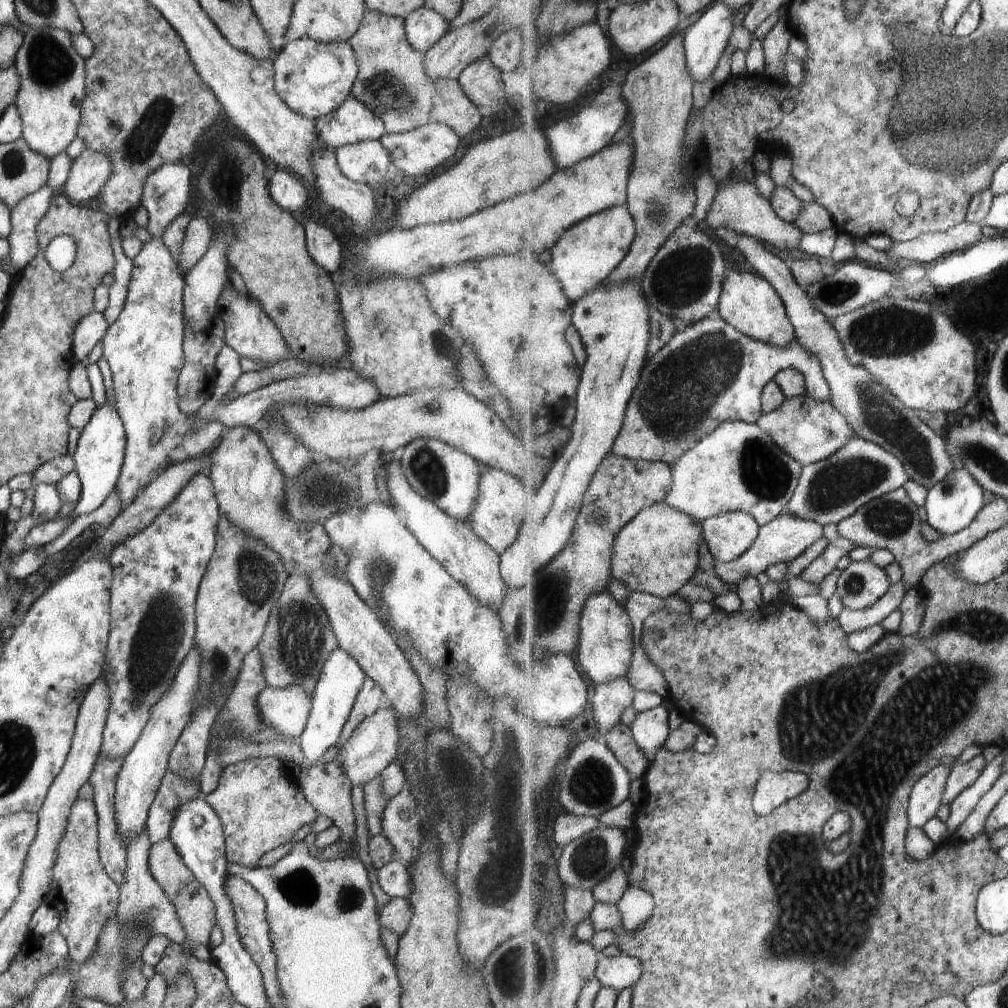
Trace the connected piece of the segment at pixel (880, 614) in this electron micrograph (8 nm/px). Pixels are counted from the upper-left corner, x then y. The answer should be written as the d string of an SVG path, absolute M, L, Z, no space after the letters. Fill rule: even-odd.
M904 581L894 584L890 592L882 600L868 608L868 610L852 610L845 606L844 612L838 619L848 634L854 634L858 630L866 630L877 624L883 624L884 620L895 610L901 608L908 594L908 588Z

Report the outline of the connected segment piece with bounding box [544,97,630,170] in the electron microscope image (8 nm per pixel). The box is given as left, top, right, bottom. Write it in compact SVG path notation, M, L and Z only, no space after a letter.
M622 97L620 100L608 104L608 106L586 105L579 114L560 121L558 124L548 122L548 119L544 118L546 138L548 144L550 142L554 144L552 150L554 150L559 170L574 168L576 164L580 164L584 160L590 160L592 156L598 156L602 150L606 150L606 147L614 140L614 136L622 130L626 118L629 117L628 114L630 114L630 106Z

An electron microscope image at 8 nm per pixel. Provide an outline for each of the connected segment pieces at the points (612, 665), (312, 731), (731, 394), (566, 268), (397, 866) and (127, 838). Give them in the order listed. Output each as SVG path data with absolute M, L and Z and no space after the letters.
M610 589L586 602L581 624L581 646L578 648L579 662L592 685L597 689L602 684L616 682L618 678L628 680L628 672L634 664L636 648L633 618L627 607L622 606Z
M336 646L328 654L322 667L322 674L318 678L318 684L314 688L308 724L300 735L301 755L297 761L303 770L308 770L314 764L322 763L337 745L338 737L342 734L342 729L352 712L358 692L362 690L365 678L362 667L344 648Z
M714 314L699 323L679 330L674 338L655 356L650 359L642 380L634 392L627 412L625 427L618 436L613 452L620 456L640 460L664 461L676 464L684 454L694 450L702 440L710 438L714 432L726 424L743 420L756 424L765 413L762 395L776 378L779 372L787 368L796 368L806 376L807 390L810 396L822 402L831 401L831 388L826 380L826 373L820 356L810 352L799 340L794 340L788 348L776 348L772 344L760 342L740 332L724 317Z
M627 204L614 206L570 228L547 257L550 270L558 272L566 296L573 303L580 302L606 282L633 250L637 234L637 220Z
M392 859L386 866L378 866L378 884L393 898L408 898L412 894L412 878L400 860Z
M194 642L174 678L174 684L170 686L170 690L164 696L160 696L160 700L154 704L154 707L150 708L148 722L146 722L144 730L140 732L138 742L126 757L118 775L114 802L114 824L116 824L118 836L122 838L124 848L145 827L154 797L160 788L164 774L169 769L172 749L189 722L192 704L198 694L198 680L200 680L200 652Z

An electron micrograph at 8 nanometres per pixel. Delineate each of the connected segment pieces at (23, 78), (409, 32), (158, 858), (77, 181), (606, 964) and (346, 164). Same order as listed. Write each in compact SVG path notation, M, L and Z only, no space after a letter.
M54 26L27 29L27 32L23 35L23 43L18 49L14 63L16 72L20 76L20 90L15 102L18 114L22 118L21 138L28 144L28 148L32 152L42 154L44 158L48 158L50 161L76 138L76 128L80 124L82 114L82 102L84 102L84 96L86 96L84 59L72 44L72 34L72 32L58 30Z
M418 8L404 19L405 33L414 50L428 52L448 32L447 20L431 8Z
M170 838L154 843L148 850L148 866L150 866L150 876L158 882L160 888L169 898L172 906L176 910L178 920L182 924L182 930L186 934L186 942L181 948L186 956L193 956L192 948L196 944L209 945L212 929L216 923L216 908L214 902L201 882L192 874L192 871L182 862L176 846Z
M85 148L74 159L72 170L61 192L72 204L84 205L100 194L110 174L112 174L112 162L108 154Z
M600 951L596 974L603 986L616 988L622 993L626 988L636 986L645 970L644 960L640 957L633 957L624 952L617 956L605 956Z
M379 140L346 144L334 149L339 169L356 183L374 186L386 176L392 164L390 155Z

